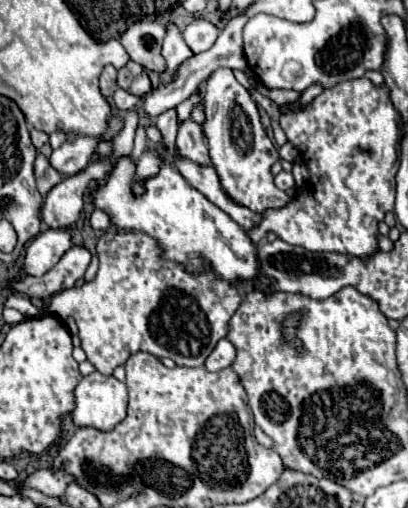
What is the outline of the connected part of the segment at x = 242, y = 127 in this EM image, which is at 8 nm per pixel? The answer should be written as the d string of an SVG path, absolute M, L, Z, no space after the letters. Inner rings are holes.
M217 69L209 75L205 83L205 137L209 143L211 161L219 173L223 191L235 199L239 205L249 207L251 211L265 211L271 207L283 207L289 197L285 191L279 191L273 183L271 165L275 161L286 159L290 162L302 160L301 153L291 143L286 142L280 149L275 149L271 139L265 135L257 105L251 99L249 91L235 79L231 69Z

